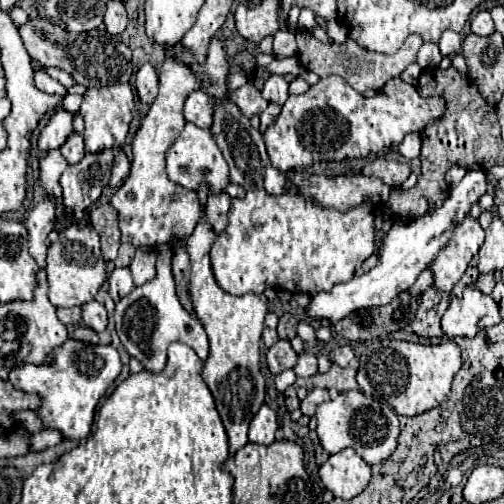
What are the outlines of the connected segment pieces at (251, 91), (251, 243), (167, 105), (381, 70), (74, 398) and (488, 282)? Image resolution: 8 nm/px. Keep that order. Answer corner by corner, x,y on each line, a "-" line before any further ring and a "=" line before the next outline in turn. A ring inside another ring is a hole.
245,84
245,86
241,86
241,88
237,88
237,90
231,90
229,92
229,100
233,102
233,104
237,104
239,106
239,110
247,116
247,118
251,118
251,116
255,116
255,114
261,114
265,108
267,108
267,102
263,100
263,96
261,96
261,92
253,86
253,84
=
245,190
243,198
233,198
229,208
229,226
217,236
211,246
211,268
221,290
245,296
249,292
263,294
267,288
287,290
291,294
315,294
327,292
337,282
353,278
355,270
373,254
377,254
375,236
375,212
379,208
371,202
363,202
347,212
319,206
295,190
273,196
263,190
=
169,56
159,70
159,96
155,98
153,106
149,108
147,116
137,130
133,142
133,164
131,172
125,182
117,188
111,198
111,206
119,214
119,228
121,228
121,242
131,242
135,248
139,246
155,246
163,244
173,238
187,238
195,230
201,208
197,192
187,188
179,188
171,184
165,174
165,152
177,140
179,132
185,126
183,104
187,96
195,90
201,90
201,80
191,70
187,62
181,62
177,56
=
297,30
295,32
297,36
297,46
299,46
299,60
301,64
305,66
305,70
311,70
315,74
319,74
321,78
327,78
331,74
337,74
337,76
343,76
343,80
347,80
357,92
365,92
365,90
379,90
389,78
397,78
401,76
401,72
415,62
415,56
417,56
417,50
419,46
423,44
423,38
421,36
407,36
405,44
395,52
395,54
383,54
383,52
371,52
363,46
359,46
355,40
347,38
345,42
337,44
337,42
321,42
317,38
311,36
311,32
307,30
=
69,338
61,348
55,350
53,364
25,364
21,368
15,368
11,370
9,382
23,392
37,392
43,398
43,408
39,408
37,414
47,428
57,428
65,438
81,440
89,436
95,418
95,408
119,374
119,352
111,344
83,344
=
493,274
480,275
473,286
475,286
479,292
483,292
483,294
491,294
491,290
493,290
493,286
495,286

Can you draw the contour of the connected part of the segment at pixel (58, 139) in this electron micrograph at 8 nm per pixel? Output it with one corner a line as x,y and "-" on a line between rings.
57,110
51,116
51,120
47,122
47,126
41,130
39,144
37,144
39,150
49,152
49,150
61,148
65,144
65,140
73,134
71,120
73,120
73,114
69,114
67,110

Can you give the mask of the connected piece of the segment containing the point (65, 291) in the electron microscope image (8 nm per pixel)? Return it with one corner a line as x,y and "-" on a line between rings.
69,226
65,232
59,234
59,240
53,242
47,250
47,282
49,282
49,300
55,308
69,308
69,306
83,306
95,300
101,284
109,280
105,270
107,260
101,252
101,238
97,230
87,226

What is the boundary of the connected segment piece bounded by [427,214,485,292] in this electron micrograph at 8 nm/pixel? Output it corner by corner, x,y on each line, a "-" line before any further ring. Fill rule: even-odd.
465,216
453,230
453,238
439,250
437,258
427,266
433,272
433,288
451,292
451,288
465,274
471,258
479,252
485,240
485,230
473,216

